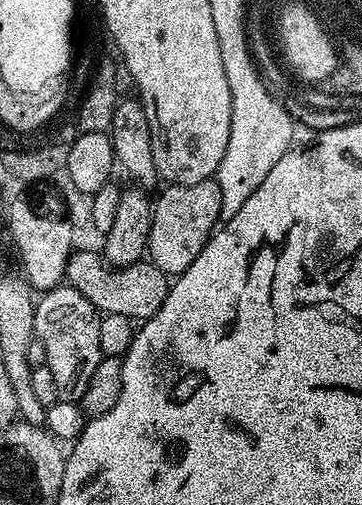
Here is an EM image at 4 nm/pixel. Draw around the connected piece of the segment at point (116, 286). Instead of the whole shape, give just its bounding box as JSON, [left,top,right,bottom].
[66,249,171,322]

